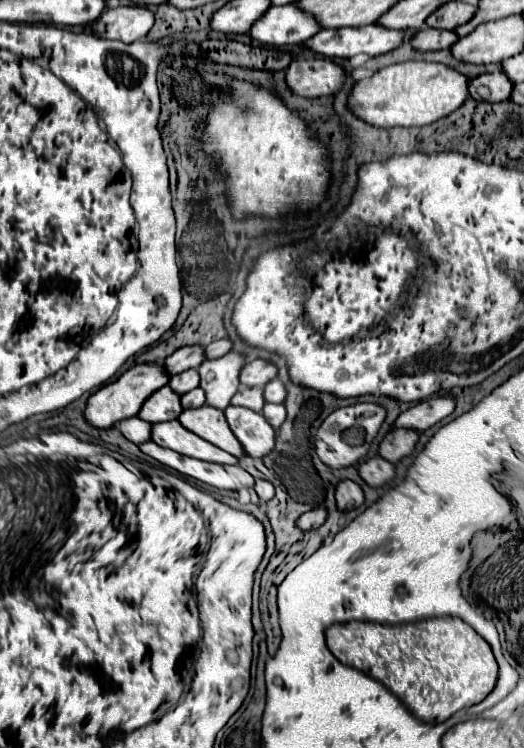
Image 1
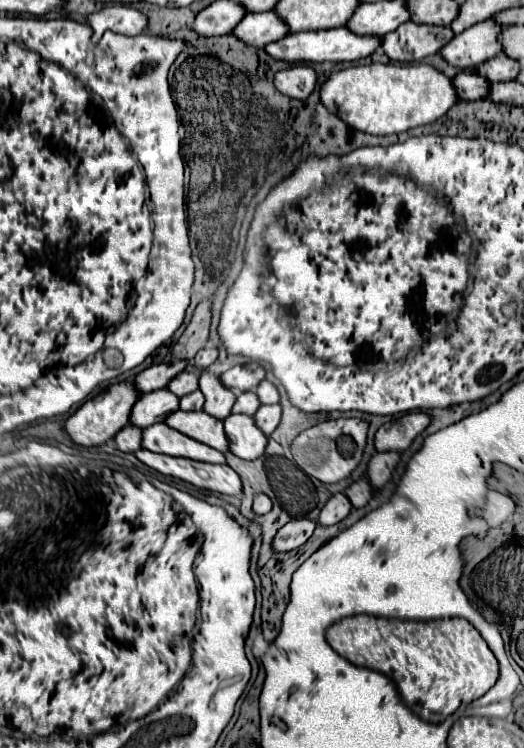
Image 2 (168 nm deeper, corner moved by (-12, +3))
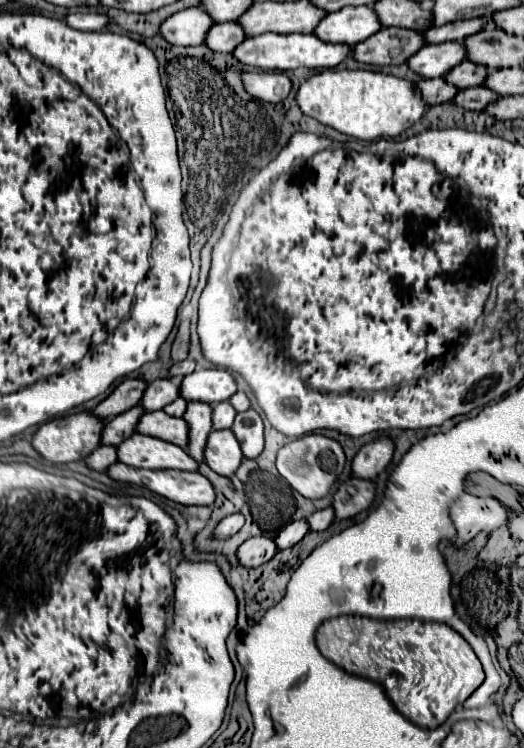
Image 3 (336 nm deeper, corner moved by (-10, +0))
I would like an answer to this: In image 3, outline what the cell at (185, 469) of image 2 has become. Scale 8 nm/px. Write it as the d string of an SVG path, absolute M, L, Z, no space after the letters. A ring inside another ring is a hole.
M112 464L108 468L110 476L122 482L142 484L148 490L166 496L178 504L192 506L212 506L216 500L214 486L210 480L200 472L182 472L182 470L164 470L164 472L150 472L146 468L126 468L124 464Z

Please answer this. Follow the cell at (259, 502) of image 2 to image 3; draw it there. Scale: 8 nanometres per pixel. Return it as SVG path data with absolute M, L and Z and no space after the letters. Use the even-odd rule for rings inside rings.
M230 514L228 518L224 518L218 528L216 528L216 538L228 538L232 534L236 534L242 526L244 526L246 518L242 514Z

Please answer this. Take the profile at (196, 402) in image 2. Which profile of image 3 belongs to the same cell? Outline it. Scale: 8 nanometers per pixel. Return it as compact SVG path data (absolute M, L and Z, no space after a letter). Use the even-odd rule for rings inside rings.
M178 398L178 400L174 400L172 404L168 404L168 406L164 408L164 412L170 414L170 416L176 416L176 418L182 418L184 412L186 412L186 406L188 406L188 400Z

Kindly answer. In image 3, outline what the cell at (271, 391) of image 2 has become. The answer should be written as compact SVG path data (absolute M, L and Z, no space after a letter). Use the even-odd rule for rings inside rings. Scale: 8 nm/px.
M236 392L236 394L230 398L230 402L232 402L232 406L234 406L238 412L246 412L246 410L250 410L250 406L252 406L250 398L248 398L244 392Z

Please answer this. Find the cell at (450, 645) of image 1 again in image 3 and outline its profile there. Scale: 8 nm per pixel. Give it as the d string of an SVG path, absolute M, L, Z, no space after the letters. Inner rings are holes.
M338 616L318 628L316 644L330 662L348 674L380 684L398 712L422 728L438 728L484 680L482 664L470 644L440 622Z

